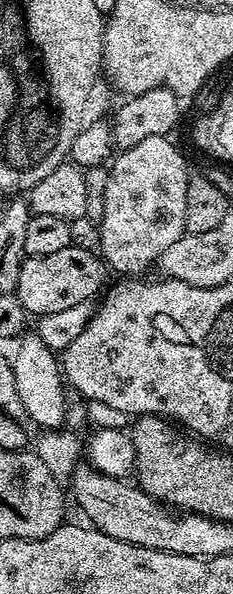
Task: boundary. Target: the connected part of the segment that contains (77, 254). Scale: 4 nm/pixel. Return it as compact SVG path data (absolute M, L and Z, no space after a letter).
M70 244L64 247L64 251L56 251L53 255L26 257L20 267L16 292L20 303L24 303L27 314L55 313L64 311L67 307L76 307L76 303L97 298L107 284L106 273L108 274L108 266L97 252L84 251Z

